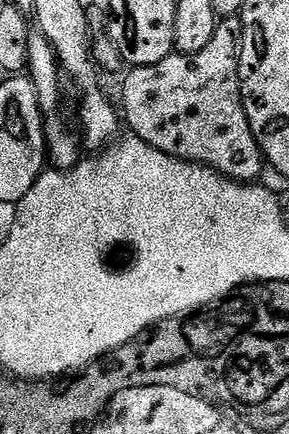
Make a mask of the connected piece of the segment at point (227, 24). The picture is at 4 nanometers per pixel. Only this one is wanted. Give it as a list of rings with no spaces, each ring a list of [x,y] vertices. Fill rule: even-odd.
[[[228,16],[220,19],[215,25],[215,33],[213,34],[213,42],[209,42],[209,46],[205,46],[205,50],[201,50],[192,56],[182,54],[172,54],[169,58],[165,58],[156,64],[149,66],[141,66],[140,68],[132,67],[131,72],[123,80],[123,104],[121,103],[121,116],[127,124],[130,131],[137,138],[141,138],[145,142],[149,142],[149,146],[153,146],[157,150],[161,150],[165,154],[169,154],[178,160],[187,160],[190,164],[202,164],[204,168],[211,168],[214,172],[220,172],[221,175],[227,176],[230,180],[238,180],[240,182],[255,182],[260,179],[263,168],[265,169],[265,161],[259,151],[259,143],[257,138],[253,138],[253,130],[249,126],[249,118],[245,114],[245,106],[243,105],[243,95],[241,94],[241,82],[239,81],[239,45],[243,39],[243,22],[239,16]]]

